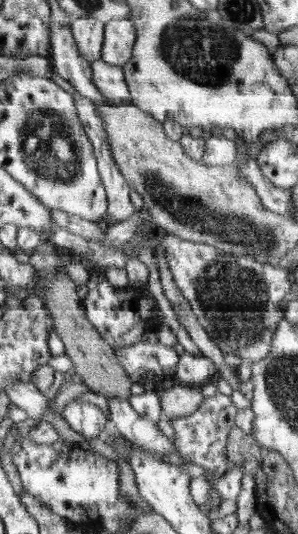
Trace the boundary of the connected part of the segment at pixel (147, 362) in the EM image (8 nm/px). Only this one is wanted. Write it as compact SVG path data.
M147 339L115 351L129 379L142 385L145 391L160 394L179 384L177 372L181 355L175 348Z

